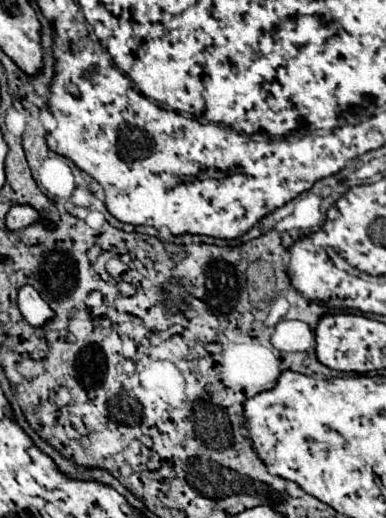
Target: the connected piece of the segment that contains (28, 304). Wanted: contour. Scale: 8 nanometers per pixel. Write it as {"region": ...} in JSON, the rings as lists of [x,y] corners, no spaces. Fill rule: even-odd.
{"region":[[[30,285],[22,287],[18,293],[18,309],[24,317],[24,321],[36,329],[44,327],[50,319],[54,319],[54,311],[48,307],[48,303],[38,295],[38,291]]]}

